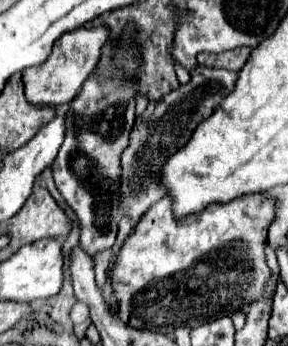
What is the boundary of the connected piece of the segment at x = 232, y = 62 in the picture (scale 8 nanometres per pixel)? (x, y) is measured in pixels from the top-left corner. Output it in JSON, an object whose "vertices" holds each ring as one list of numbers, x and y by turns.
{"vertices":[[239,47,239,49,217,53,217,55,213,55,213,53,201,53,197,57,197,61,203,67,219,67,219,69,229,69,229,71,239,73,243,69,243,65,247,63,249,53,251,53,249,47]]}

